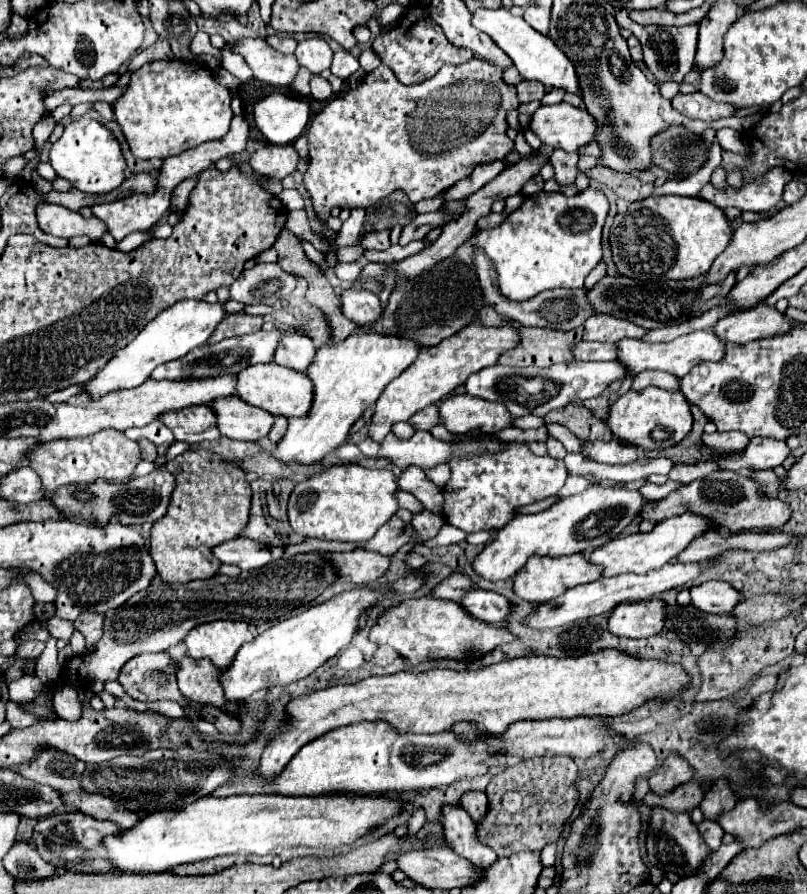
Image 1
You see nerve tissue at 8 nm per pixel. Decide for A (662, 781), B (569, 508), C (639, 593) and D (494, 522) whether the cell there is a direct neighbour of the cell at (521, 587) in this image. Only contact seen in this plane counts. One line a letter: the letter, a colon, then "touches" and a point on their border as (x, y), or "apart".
A: apart
B: touches (550, 556)
C: touches (572, 587)
D: apart

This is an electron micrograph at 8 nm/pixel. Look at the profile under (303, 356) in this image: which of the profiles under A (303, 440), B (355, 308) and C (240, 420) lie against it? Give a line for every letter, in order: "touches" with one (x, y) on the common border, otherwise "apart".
A: touches (312, 363)
B: apart
C: apart

